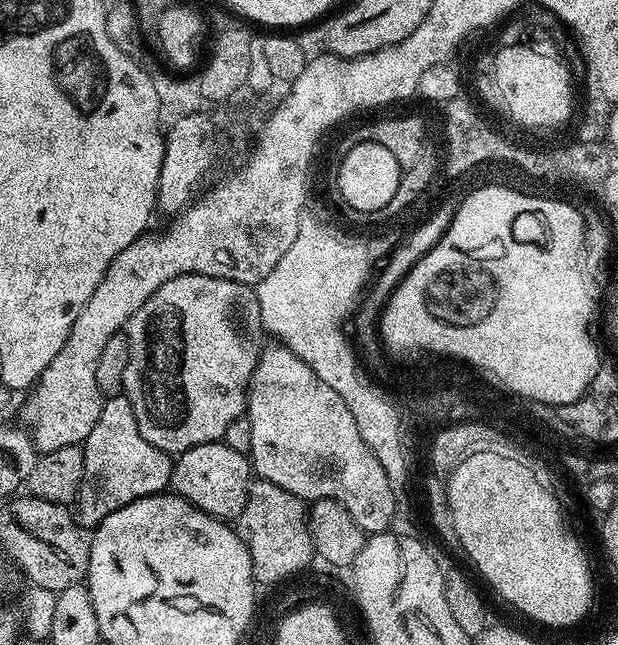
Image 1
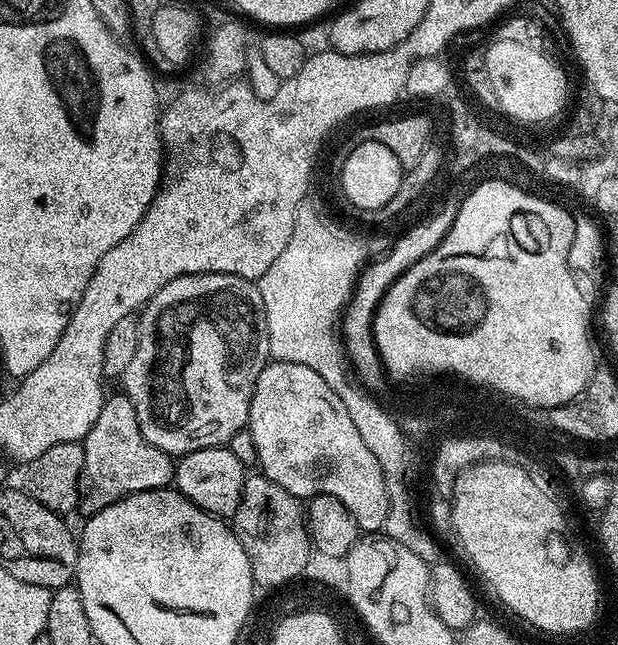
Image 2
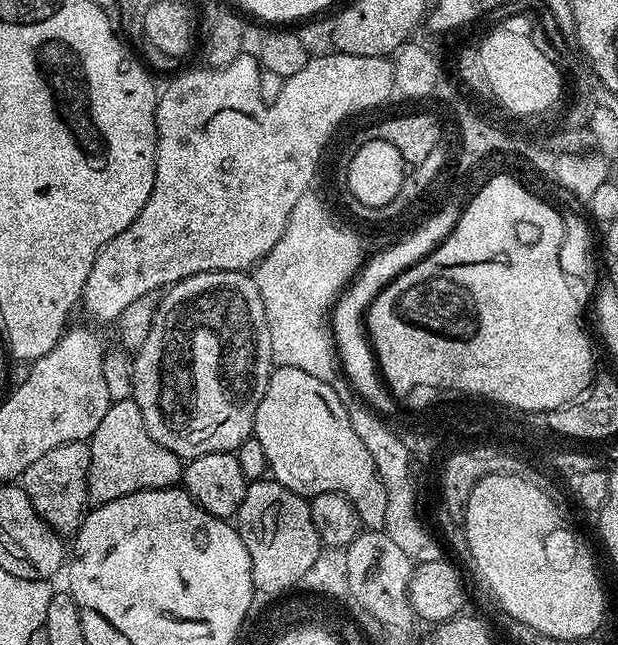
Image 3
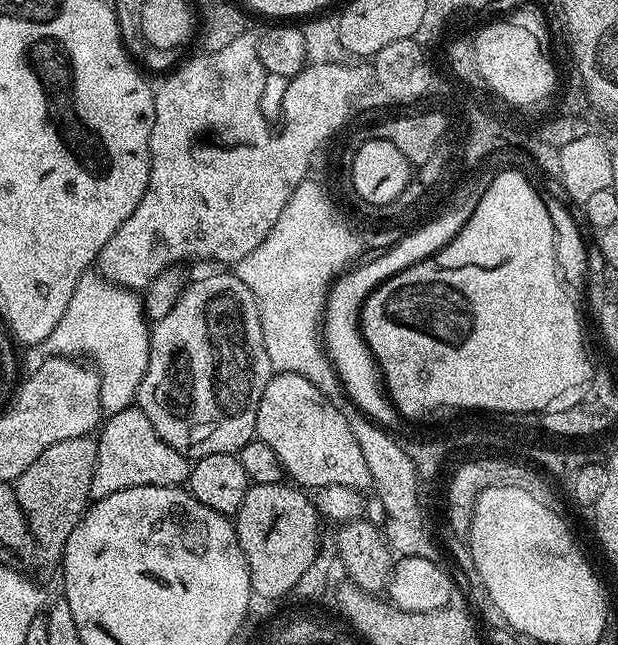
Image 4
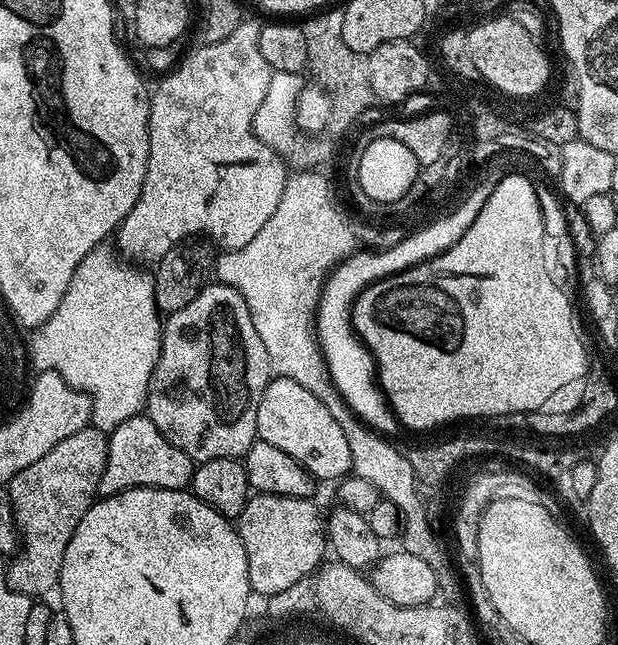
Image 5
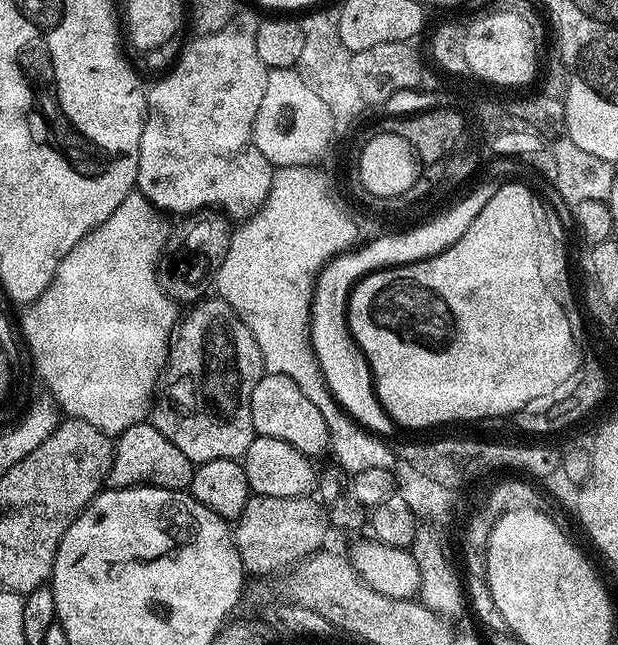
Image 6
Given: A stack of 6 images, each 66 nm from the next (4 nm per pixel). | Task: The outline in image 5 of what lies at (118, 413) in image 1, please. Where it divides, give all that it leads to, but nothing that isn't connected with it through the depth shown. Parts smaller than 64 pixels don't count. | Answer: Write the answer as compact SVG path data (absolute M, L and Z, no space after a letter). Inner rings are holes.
M146 414L126 418L114 429L107 433L108 453L106 454L106 470L102 470L102 478L98 482L98 493L101 497L113 496L119 492L125 492L131 488L165 488L166 490L184 490L192 483L194 462L178 446L174 446L164 435L158 426Z

